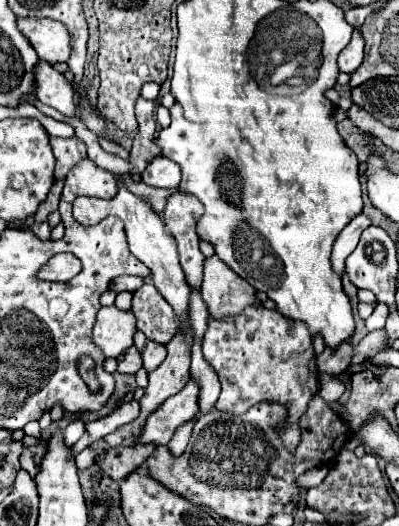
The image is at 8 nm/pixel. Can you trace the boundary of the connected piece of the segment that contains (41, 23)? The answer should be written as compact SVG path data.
M19 18L17 26L43 62L55 64L69 60L71 36L65 24L49 18Z

